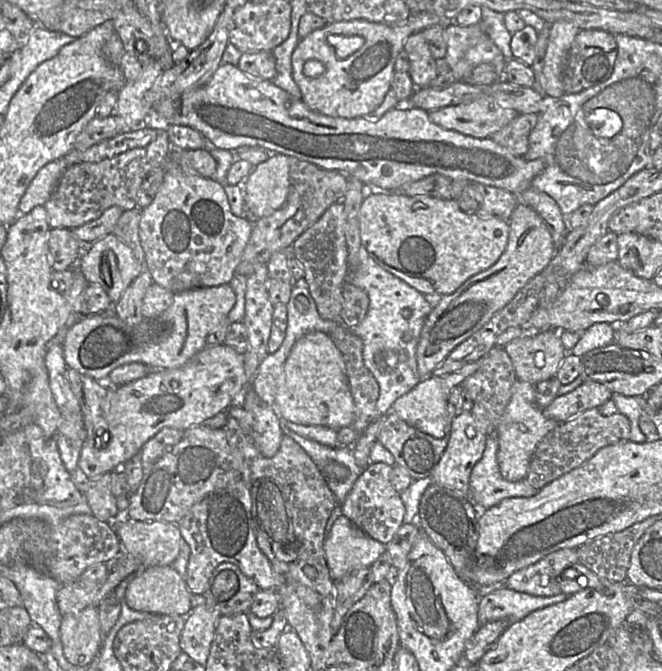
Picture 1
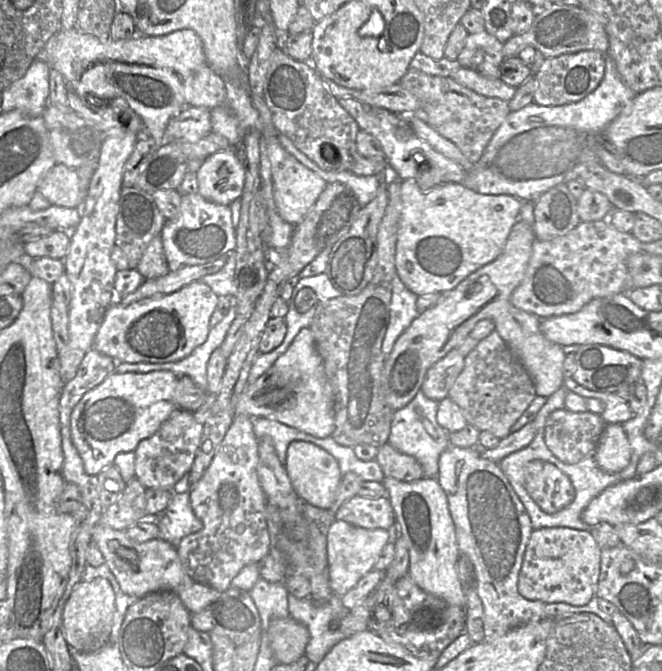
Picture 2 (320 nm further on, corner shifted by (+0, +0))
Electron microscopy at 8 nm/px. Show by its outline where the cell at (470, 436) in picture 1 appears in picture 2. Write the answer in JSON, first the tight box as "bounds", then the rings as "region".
{"bounds":[437,445,547,641],"region":[[[450,445],[440,456],[437,480],[448,499],[460,554],[471,560],[476,572],[477,592],[483,604],[483,641],[493,641],[511,629],[538,622],[547,617],[546,603],[540,600],[528,600],[518,591],[519,573],[534,529],[523,503],[499,463],[484,458],[479,447],[460,448]]]}

